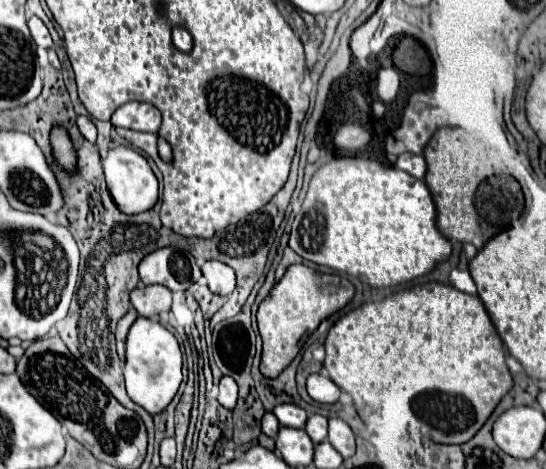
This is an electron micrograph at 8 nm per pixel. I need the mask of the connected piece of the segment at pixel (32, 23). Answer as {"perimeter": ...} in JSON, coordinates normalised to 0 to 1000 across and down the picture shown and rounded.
{"perimeter":[[[57,34],[57,38],[53,38],[53,64],[57,64],[57,77],[60,77],[60,85],[68,90],[68,98],[75,98],[75,102],[93,102],[93,98],[97,98],[93,72],[90,72],[86,55],[75,47],[75,38]]]}

